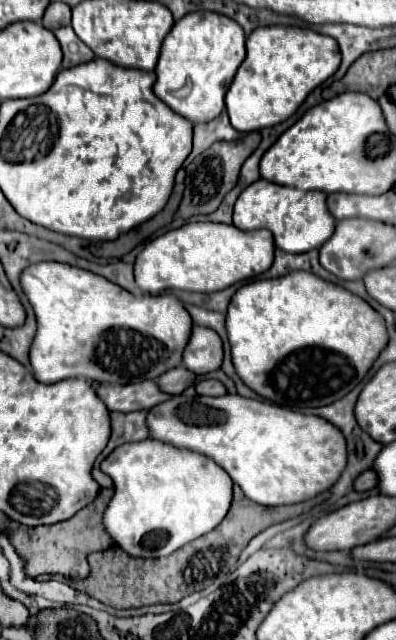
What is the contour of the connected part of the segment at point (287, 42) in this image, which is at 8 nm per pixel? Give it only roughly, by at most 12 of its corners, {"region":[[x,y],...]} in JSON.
{"region":[[260,26],[228,92],[238,132],[288,120],[340,66],[330,36]]}

